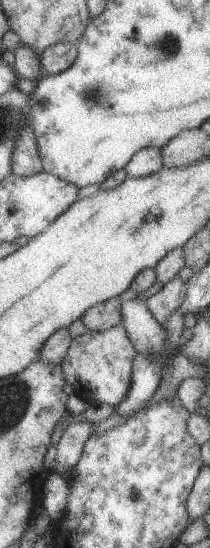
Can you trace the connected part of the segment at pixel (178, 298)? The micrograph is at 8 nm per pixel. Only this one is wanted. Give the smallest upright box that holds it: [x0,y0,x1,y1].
[146,274,187,326]

